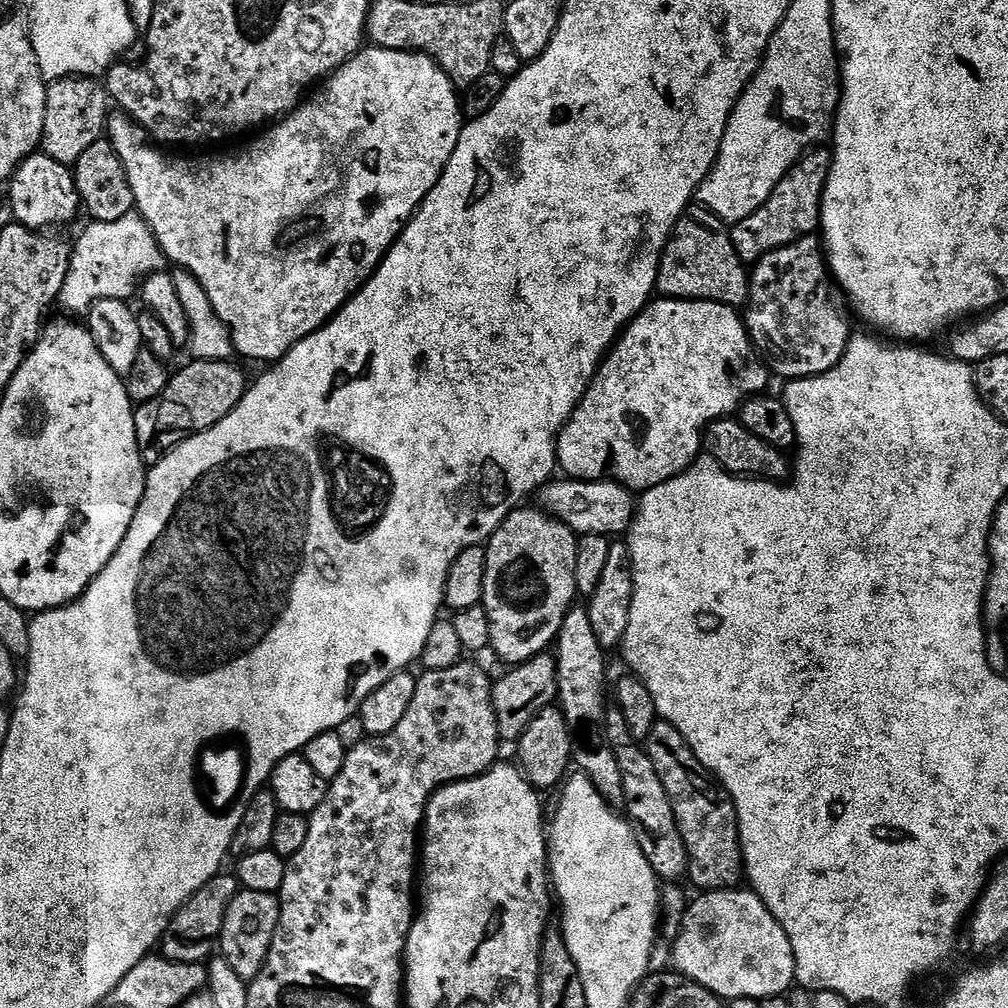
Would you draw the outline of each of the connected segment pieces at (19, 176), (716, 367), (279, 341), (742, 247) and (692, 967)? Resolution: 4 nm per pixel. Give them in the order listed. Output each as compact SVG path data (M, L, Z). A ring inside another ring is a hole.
M37 150L24 159L7 188L11 219L17 224L37 230L56 230L59 224L68 224L76 215L81 215L82 205L73 169L44 155L43 151Z
M653 299L621 332L579 406L558 433L559 471L574 480L607 478L643 494L685 472L701 455L708 426L739 413L745 400L761 395L767 389L768 376L769 365L758 355L737 309L709 300Z
M368 46L327 77L326 82L321 83L300 107L275 121L267 130L261 131L257 140L250 141L241 152L236 152L233 156L175 160L159 147L147 148L144 145L146 136L140 125L119 110L109 115L106 136L111 140L118 158L122 158L126 178L130 178L130 190L134 190L136 199L135 211L148 223L167 259L173 265L176 263L177 269L190 273L198 282L202 282L202 290L206 290L210 302L214 302L218 318L222 318L230 330L233 349L239 355L241 352L248 360L279 362L294 345L324 327L344 307L344 303L364 287L383 262L388 249L400 237L400 231L419 210L430 190L434 190L438 178L442 178L442 170L446 170L446 162L450 162L450 154L454 154L454 146L458 146L461 127L462 100L458 89L429 56L423 56L420 52L391 52L385 48Z
M817 146L805 152L798 163L785 174L782 182L778 182L778 186L774 186L774 194L770 194L770 198L766 198L766 202L762 206L758 206L758 210L754 210L754 214L750 214L750 218L731 225L732 245L744 265L755 266L766 254L770 254L787 244L793 244L794 241L802 239L803 236L811 236L820 228L820 207L831 165L831 147Z
M739 887L708 890L700 894L693 904L691 901L687 905L684 921L680 923L680 933L671 941L671 967L680 975L706 986L706 990L725 1001L734 998L762 1001L770 996L784 996L793 987L796 978L796 963L790 938L786 938L786 930L782 930L762 898L758 898L751 890L740 891Z

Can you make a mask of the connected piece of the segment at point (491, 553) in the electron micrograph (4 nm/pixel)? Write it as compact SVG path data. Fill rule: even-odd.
M521 506L508 515L502 522L502 526L498 526L496 533L486 542L486 586L484 587L484 599L482 603L486 610L486 618L490 618L491 651L496 651L505 660L505 665L508 666L525 664L530 658L547 653L555 645L556 635L560 633L562 622L566 618L569 608L573 607L575 600L572 599L577 599L578 596L576 583L574 582L574 558L576 557L577 533L571 532L560 520L555 520L539 507L528 507Z

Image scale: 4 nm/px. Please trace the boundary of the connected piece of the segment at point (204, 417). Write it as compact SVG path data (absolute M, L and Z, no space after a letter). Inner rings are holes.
M192 360L188 362L188 365L177 376L175 373L169 379L166 390L162 390L158 399L139 405L135 409L134 426L140 454L144 458L145 465L155 464L165 452L172 451L186 438L210 430L218 422L222 422L222 418L226 418L226 414L230 414L230 410L234 410L234 406L238 406L238 402L249 387L250 380L244 377L243 370L236 365L236 362L225 360Z

